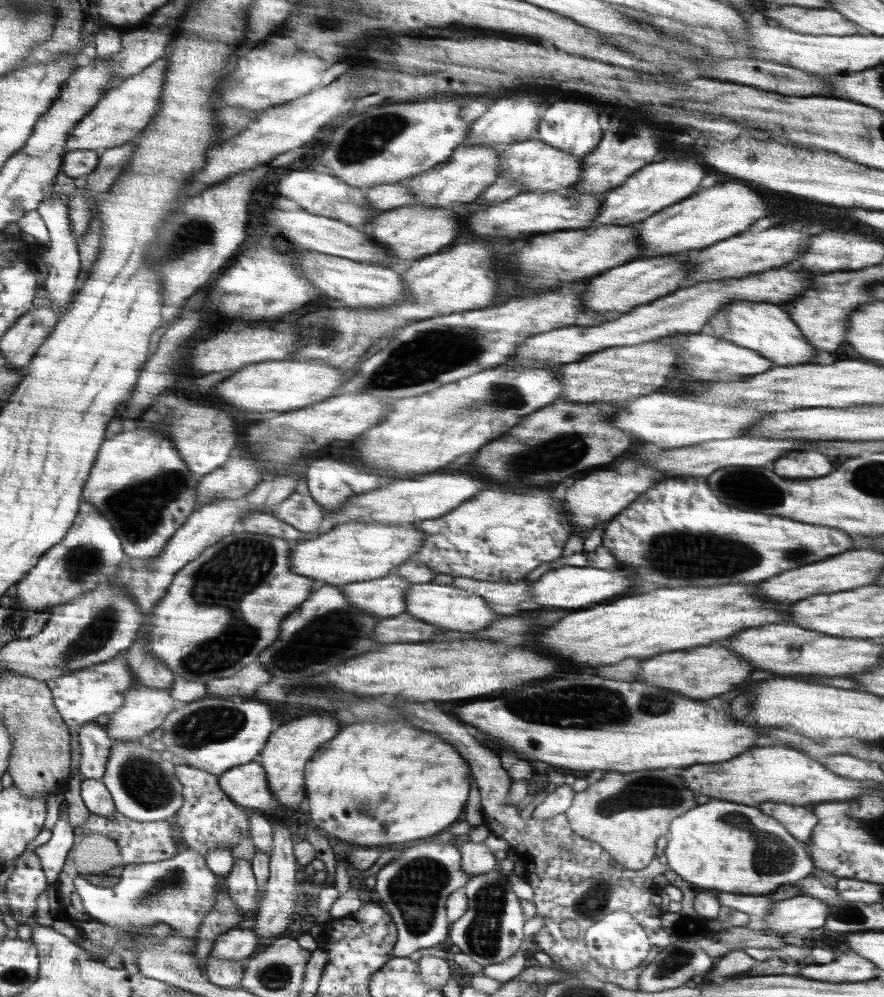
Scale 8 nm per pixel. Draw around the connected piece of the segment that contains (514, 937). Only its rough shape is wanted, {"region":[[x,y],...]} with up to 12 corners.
{"region":[[496,866],[463,887],[450,942],[479,966],[518,953],[520,898]]}

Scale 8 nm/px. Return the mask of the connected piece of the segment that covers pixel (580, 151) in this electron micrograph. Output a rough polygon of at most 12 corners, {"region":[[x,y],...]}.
{"region":[[554,102],[538,136],[584,158],[602,138],[598,106]]}

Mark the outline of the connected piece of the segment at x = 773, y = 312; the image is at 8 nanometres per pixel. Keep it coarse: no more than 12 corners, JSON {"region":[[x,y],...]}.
{"region":[[730,302],[714,336],[780,366],[816,362],[796,322],[764,302]]}

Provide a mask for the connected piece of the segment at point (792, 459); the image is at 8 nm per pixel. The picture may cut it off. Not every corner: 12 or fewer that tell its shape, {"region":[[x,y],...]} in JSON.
{"region":[[820,452],[788,454],[772,464],[782,478],[820,478],[832,472]]}

